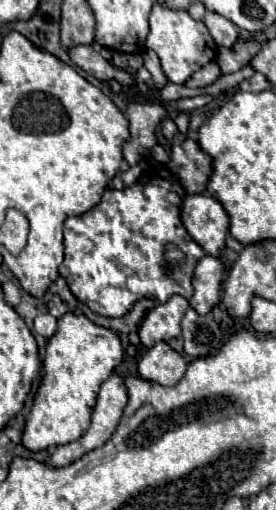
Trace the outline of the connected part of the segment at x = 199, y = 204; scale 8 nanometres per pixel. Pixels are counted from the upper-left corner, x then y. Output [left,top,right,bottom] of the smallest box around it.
[181,196,229,256]

